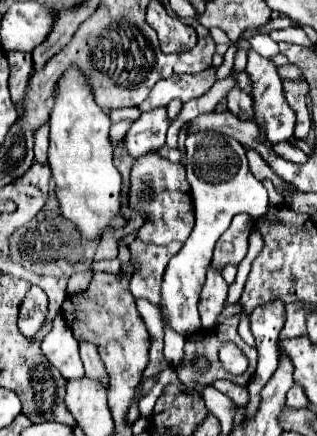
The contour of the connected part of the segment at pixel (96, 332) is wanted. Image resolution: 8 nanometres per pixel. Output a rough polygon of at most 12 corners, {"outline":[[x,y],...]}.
{"outline":[[96,272],[62,316],[92,342],[110,406],[130,406],[148,364],[148,330],[124,276]]}

